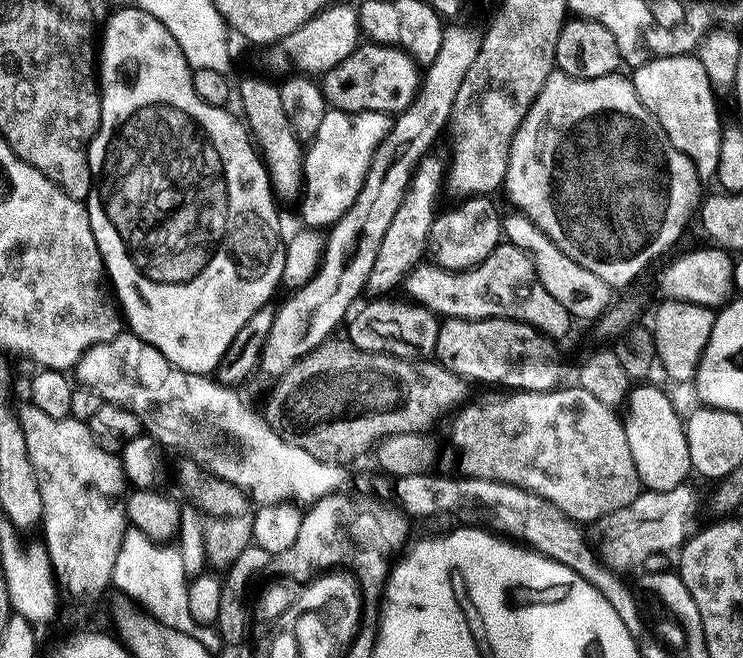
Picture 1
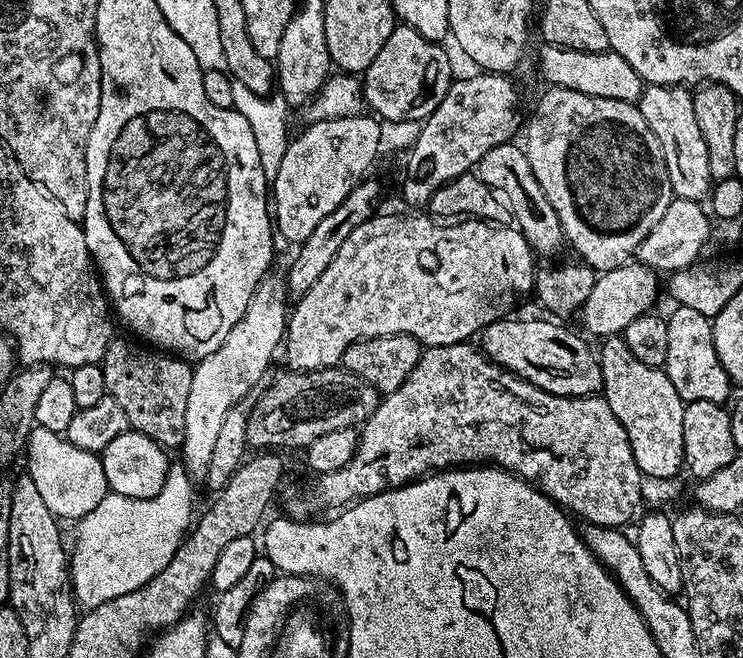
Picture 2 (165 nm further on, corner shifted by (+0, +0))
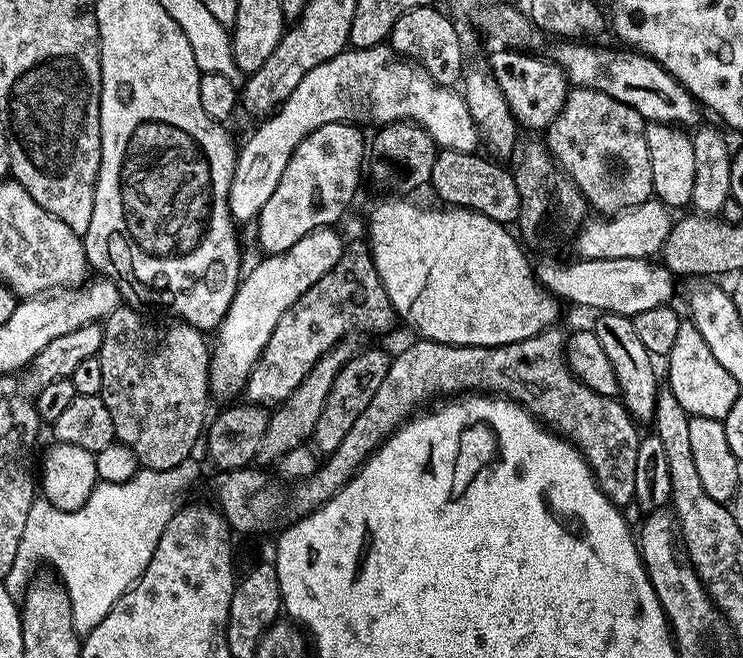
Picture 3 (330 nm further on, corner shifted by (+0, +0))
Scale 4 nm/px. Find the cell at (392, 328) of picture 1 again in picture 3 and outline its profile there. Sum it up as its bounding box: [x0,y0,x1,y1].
[312,348,389,454]

